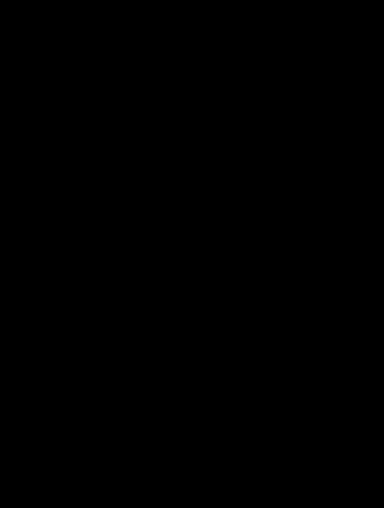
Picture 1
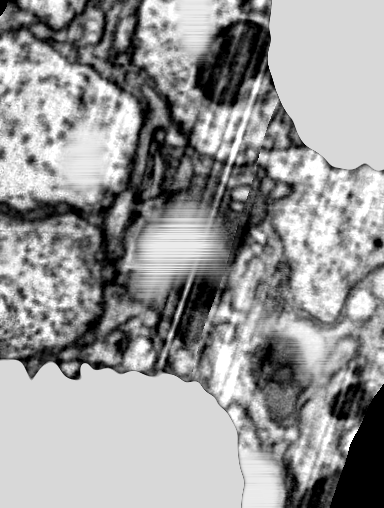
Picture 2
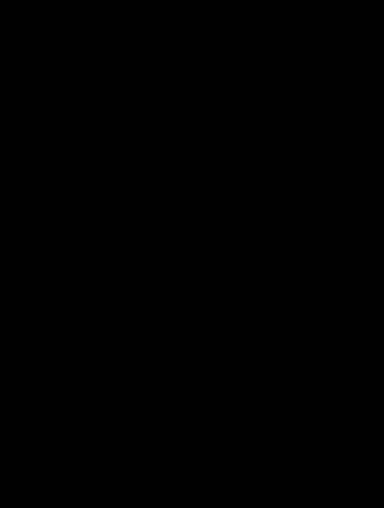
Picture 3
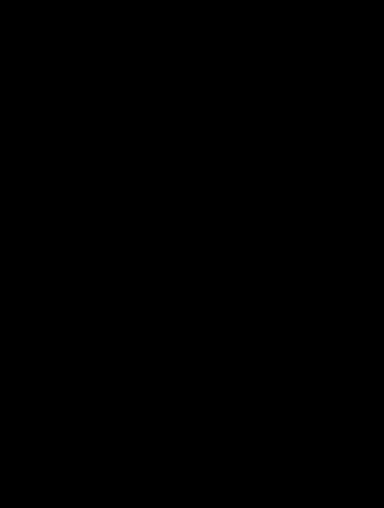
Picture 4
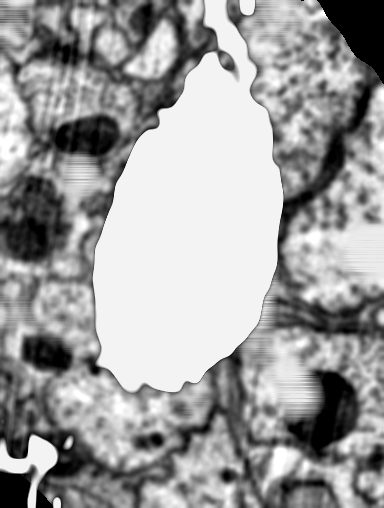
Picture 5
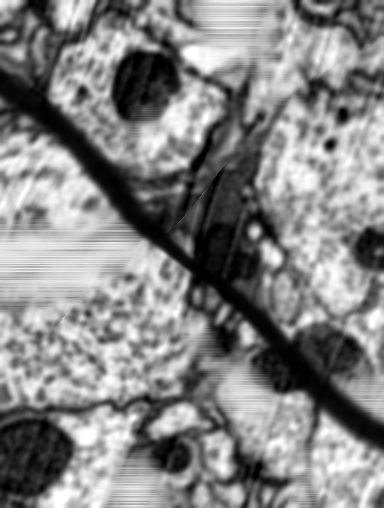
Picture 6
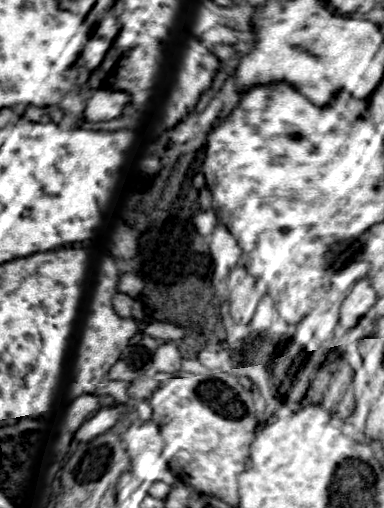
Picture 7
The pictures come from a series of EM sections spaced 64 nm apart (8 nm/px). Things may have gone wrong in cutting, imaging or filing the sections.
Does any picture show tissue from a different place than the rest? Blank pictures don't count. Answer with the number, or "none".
none

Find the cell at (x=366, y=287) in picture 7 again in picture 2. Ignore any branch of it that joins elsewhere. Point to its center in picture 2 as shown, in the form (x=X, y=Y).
(x=344, y=352)

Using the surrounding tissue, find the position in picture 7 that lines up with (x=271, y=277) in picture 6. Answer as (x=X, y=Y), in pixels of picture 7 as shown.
(x=228, y=277)

